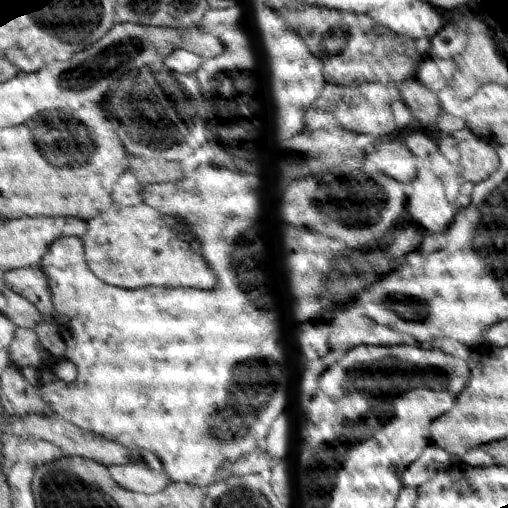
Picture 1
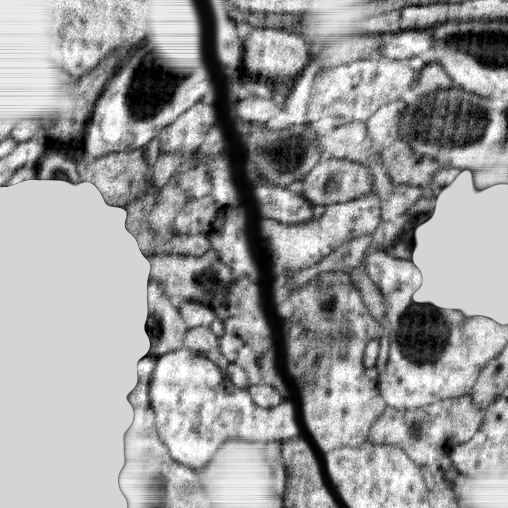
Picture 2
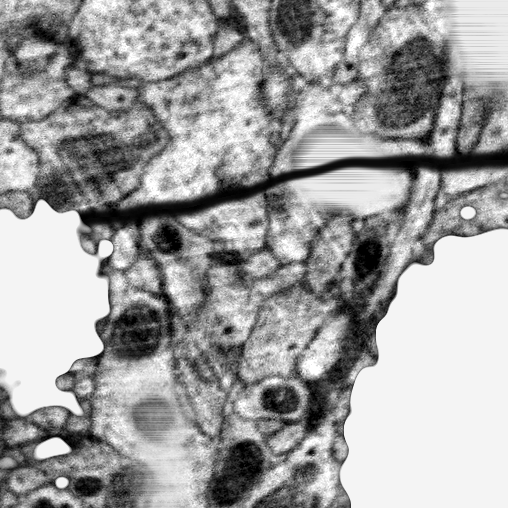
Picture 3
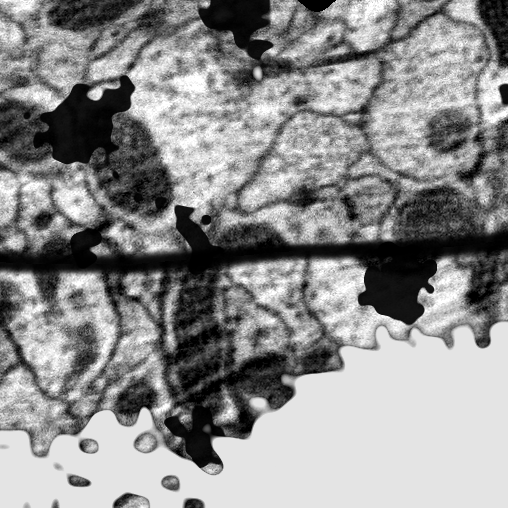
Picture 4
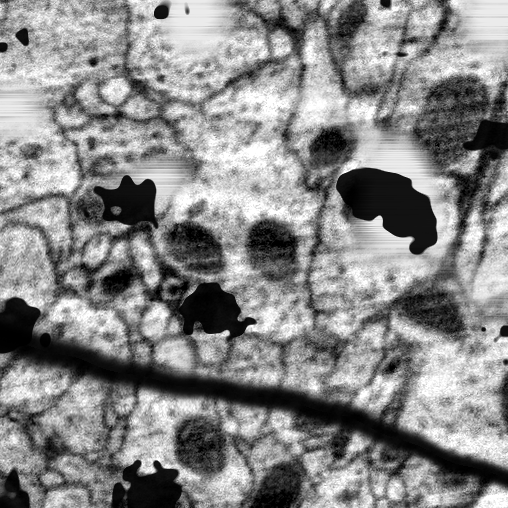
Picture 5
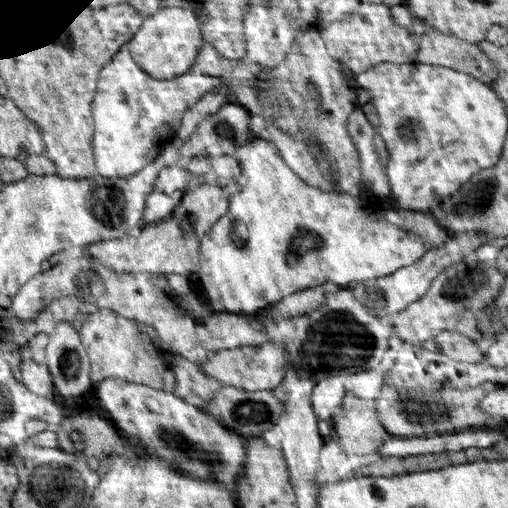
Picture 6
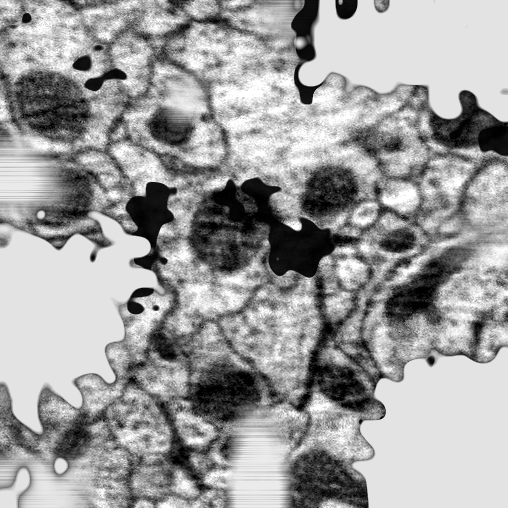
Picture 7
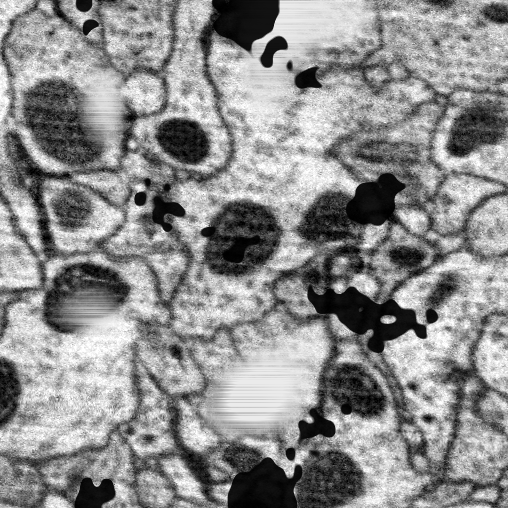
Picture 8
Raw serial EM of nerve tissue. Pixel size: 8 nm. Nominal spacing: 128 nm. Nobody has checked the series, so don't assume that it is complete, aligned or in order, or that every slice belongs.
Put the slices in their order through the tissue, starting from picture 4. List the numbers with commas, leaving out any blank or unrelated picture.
4, 1, 7, 8, 5, 3, 6, 2

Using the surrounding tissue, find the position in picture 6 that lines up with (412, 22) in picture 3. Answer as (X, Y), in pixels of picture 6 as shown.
(490, 399)

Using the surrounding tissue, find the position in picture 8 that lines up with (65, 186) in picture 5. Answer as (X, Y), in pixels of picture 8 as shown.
(448, 173)

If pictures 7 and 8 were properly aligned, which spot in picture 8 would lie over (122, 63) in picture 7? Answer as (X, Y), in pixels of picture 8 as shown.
(134, 76)

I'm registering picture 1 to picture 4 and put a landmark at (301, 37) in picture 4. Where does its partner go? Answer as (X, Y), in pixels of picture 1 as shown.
(32, 312)

